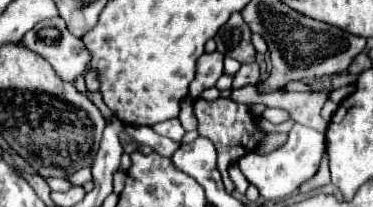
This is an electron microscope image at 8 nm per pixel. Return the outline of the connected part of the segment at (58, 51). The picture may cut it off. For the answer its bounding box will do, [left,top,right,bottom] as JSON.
[21,17,89,81]

